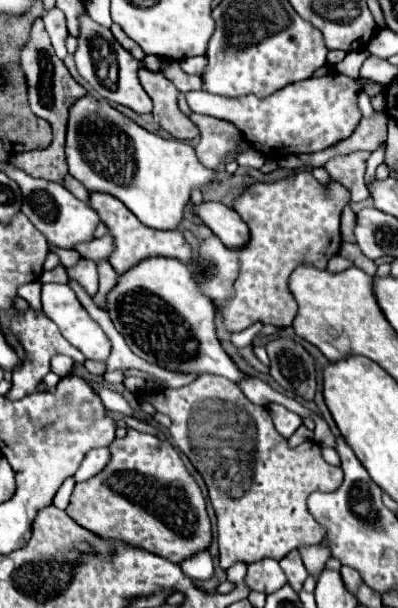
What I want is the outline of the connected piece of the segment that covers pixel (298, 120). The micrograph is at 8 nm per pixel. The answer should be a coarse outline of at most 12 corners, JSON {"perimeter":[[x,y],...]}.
{"perimeter":[[321,76],[267,98],[187,92],[259,152],[351,136],[361,80]]}

